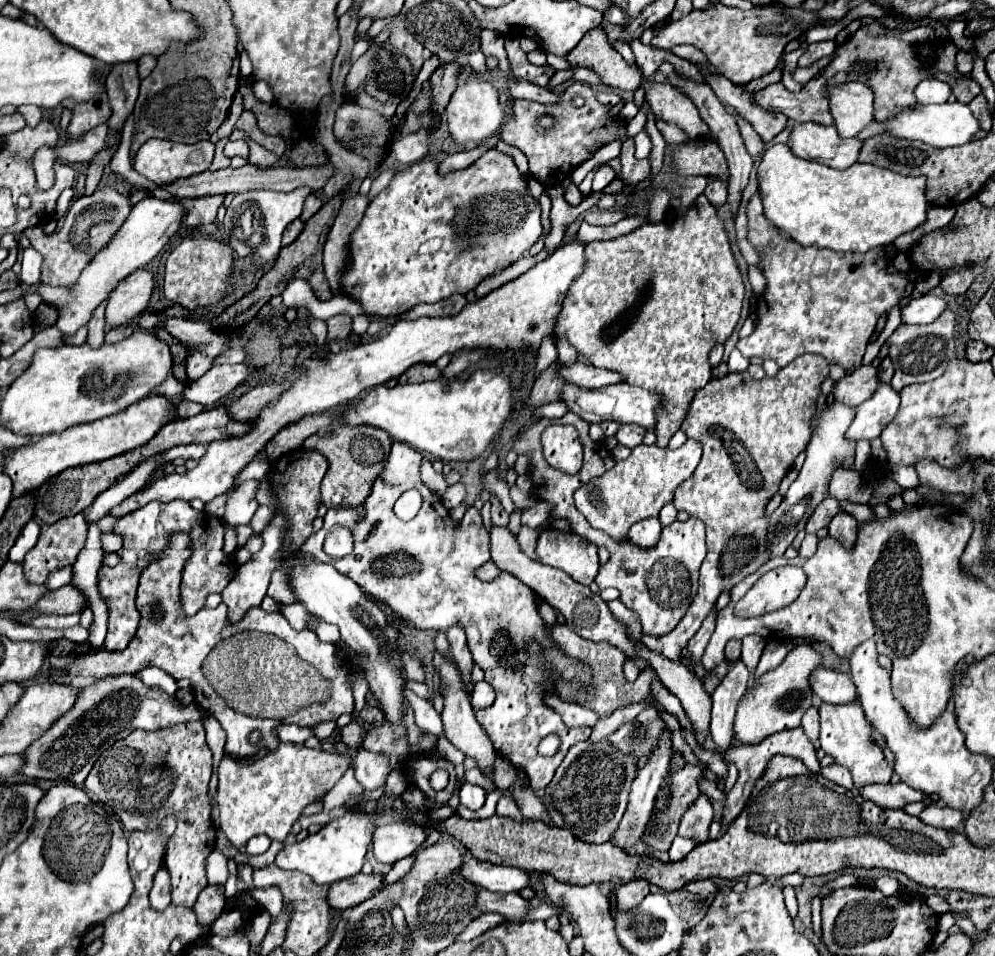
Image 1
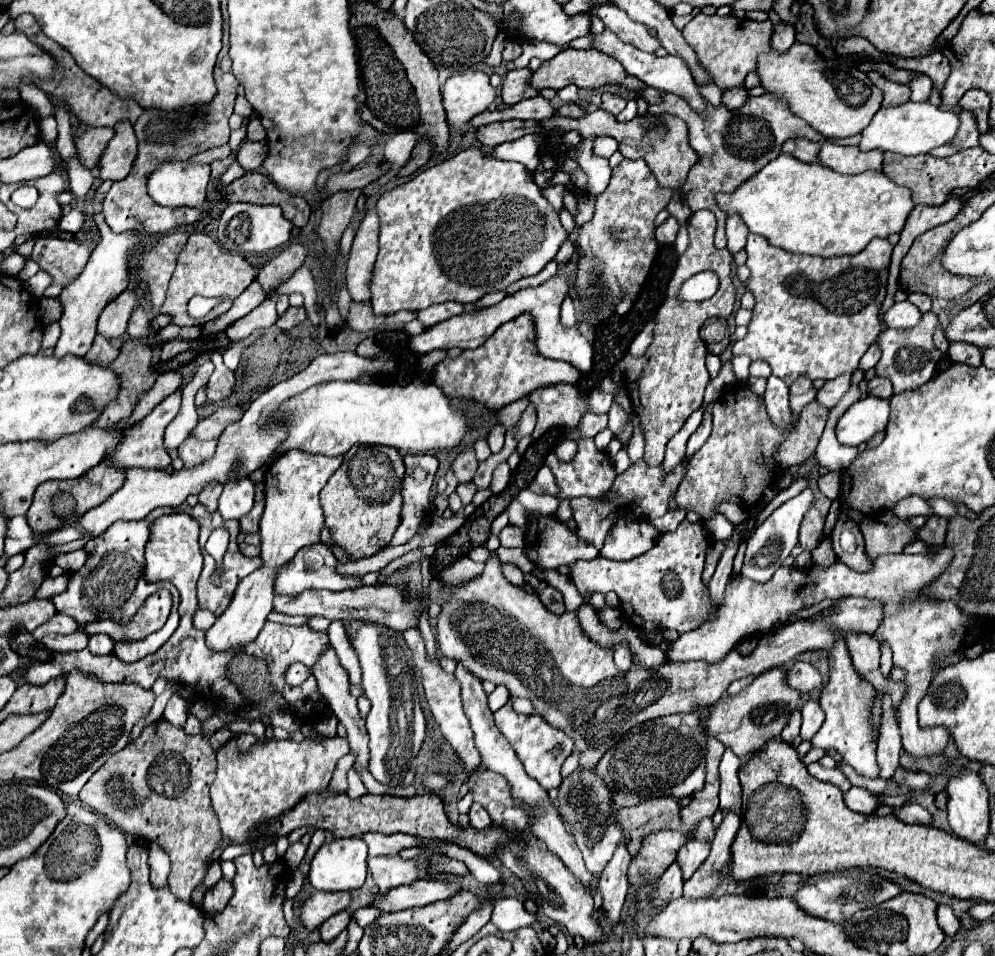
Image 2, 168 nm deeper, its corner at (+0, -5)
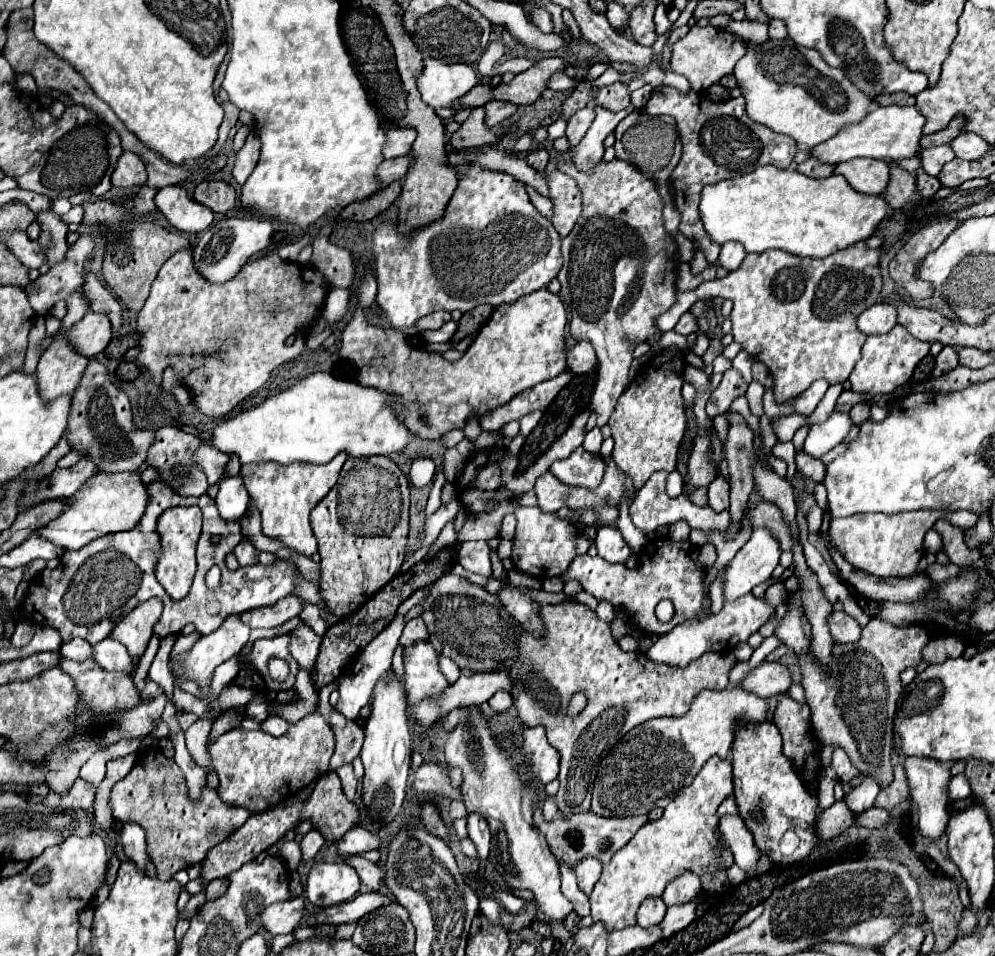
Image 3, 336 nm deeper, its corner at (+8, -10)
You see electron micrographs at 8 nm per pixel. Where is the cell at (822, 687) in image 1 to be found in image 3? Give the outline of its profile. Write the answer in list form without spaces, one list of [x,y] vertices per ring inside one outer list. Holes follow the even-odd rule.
[[[761,662],[747,678],[743,678],[741,688],[749,690],[759,698],[769,698],[777,694],[785,694],[791,686],[789,670],[779,662]]]

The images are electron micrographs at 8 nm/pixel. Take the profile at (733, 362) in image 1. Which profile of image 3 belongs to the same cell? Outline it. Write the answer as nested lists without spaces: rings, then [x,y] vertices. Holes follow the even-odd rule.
[[[741,350],[741,352],[735,356],[735,360],[733,360],[733,368],[741,372],[741,376],[743,376],[745,382],[753,382],[753,376],[751,376],[751,364],[753,364],[751,356],[749,356],[747,352],[743,352],[743,350]]]

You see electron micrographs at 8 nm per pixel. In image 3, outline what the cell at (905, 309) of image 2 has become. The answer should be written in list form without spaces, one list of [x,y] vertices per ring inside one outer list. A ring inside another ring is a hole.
[[[881,302],[867,308],[867,310],[863,310],[863,314],[859,314],[859,318],[857,318],[857,328],[867,336],[885,334],[895,324],[897,324],[895,308],[887,306],[887,304],[881,304]]]

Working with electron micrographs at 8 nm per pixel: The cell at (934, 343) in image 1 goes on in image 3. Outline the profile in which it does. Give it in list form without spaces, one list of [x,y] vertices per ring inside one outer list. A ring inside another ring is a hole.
[[[895,326],[881,336],[867,336],[861,350],[861,360],[849,376],[849,382],[853,384],[851,388],[859,394],[891,394],[895,388],[905,384],[913,376],[915,366],[929,354],[929,348],[929,342],[913,338],[903,326]]]

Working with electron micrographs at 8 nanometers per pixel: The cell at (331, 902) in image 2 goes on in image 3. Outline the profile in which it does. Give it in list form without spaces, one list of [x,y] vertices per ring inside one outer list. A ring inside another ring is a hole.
[[[303,896],[293,898],[293,900],[285,900],[279,904],[271,904],[261,914],[261,928],[271,932],[273,936],[275,934],[289,934],[303,920],[303,912],[305,912],[305,898]]]

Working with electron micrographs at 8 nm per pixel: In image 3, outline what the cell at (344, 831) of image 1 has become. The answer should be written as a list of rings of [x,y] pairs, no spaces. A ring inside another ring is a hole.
[[[317,862],[309,872],[309,902],[317,908],[355,898],[360,889],[357,872],[343,862]]]

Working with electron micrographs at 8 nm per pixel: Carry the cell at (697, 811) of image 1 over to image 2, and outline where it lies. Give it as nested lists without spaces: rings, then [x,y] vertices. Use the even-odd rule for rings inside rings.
[[[689,839],[677,853],[677,861],[681,863],[683,869],[683,879],[689,879],[699,867],[701,863],[707,859],[709,855],[709,847],[711,843],[707,841],[697,841],[697,839]]]

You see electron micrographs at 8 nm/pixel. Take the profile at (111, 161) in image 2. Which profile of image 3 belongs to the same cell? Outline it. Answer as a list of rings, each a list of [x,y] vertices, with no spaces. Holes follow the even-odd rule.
[[[125,152],[119,158],[117,170],[111,176],[111,184],[117,188],[135,188],[143,186],[143,182],[147,182],[147,170],[143,160],[131,152]]]

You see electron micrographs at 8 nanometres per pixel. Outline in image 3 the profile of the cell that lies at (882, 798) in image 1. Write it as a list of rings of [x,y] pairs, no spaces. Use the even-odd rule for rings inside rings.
[[[837,800],[831,808],[819,810],[819,818],[815,818],[815,834],[819,834],[819,840],[837,838],[853,824],[853,816],[855,814],[847,808],[847,804]]]

